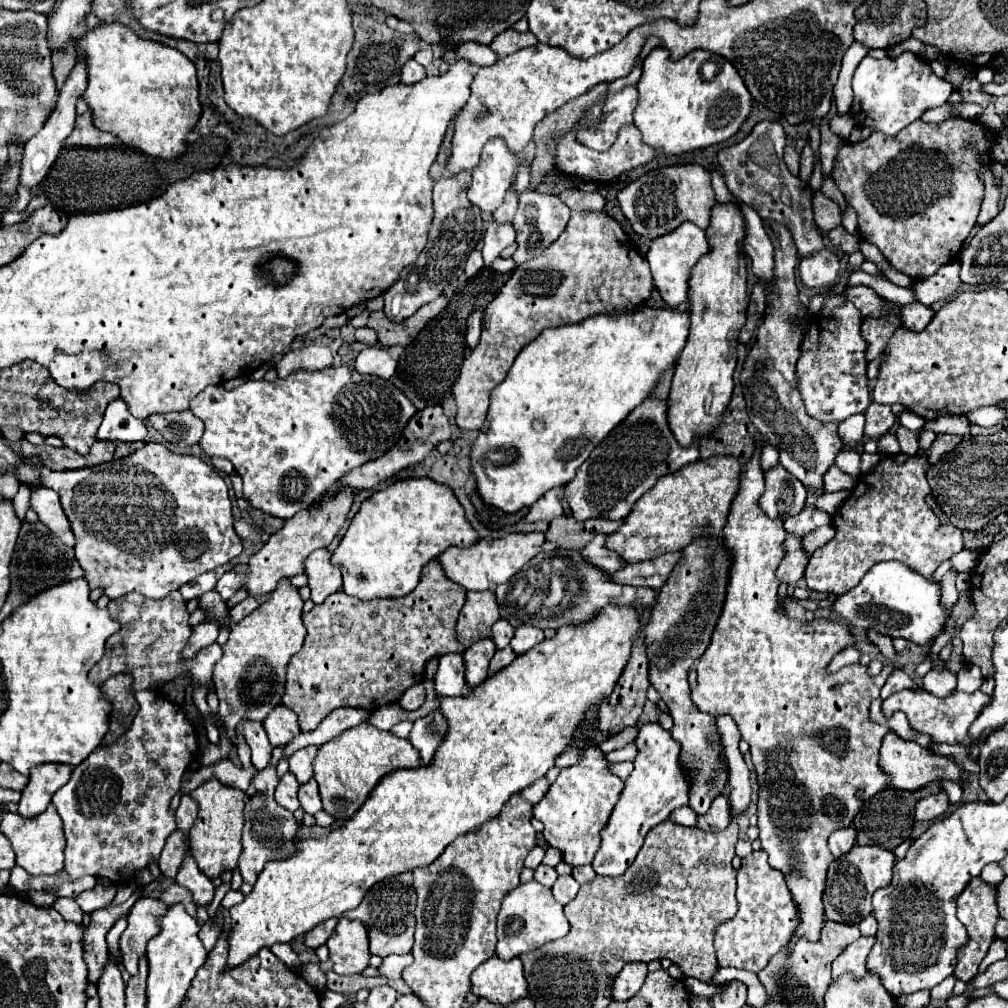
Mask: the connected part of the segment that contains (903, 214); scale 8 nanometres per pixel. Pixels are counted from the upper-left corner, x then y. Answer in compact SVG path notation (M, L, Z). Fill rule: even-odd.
M949 118L941 124L925 124L923 120L917 120L895 136L873 132L867 140L855 146L845 144L835 160L833 180L847 196L849 204L857 210L859 236L875 244L893 268L907 274L911 280L921 280L953 262L977 224L977 214L983 200L983 186L977 176L979 158L989 154L993 140L993 134L977 120ZM967 138L973 138L975 148L963 146Z

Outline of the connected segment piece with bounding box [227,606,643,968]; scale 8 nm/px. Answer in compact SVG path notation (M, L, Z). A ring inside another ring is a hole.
M605 606L589 622L561 626L553 638L545 638L533 650L517 656L507 668L489 676L467 696L439 698L439 708L449 718L449 738L439 746L433 766L391 772L375 786L359 812L343 824L335 822L329 828L301 826L297 834L299 852L283 862L267 862L251 894L239 906L229 908L231 936L227 968L243 964L265 946L291 942L325 918L341 918L343 912L357 908L367 890L381 878L409 872L417 866L429 866L457 836L477 832L485 822L495 818L513 794L555 766L557 756L573 744L575 730L589 706L599 706L613 692L641 626L643 612L635 606Z

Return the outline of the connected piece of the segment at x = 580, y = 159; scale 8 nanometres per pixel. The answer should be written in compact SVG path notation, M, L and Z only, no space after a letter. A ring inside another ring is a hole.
M633 124L625 126L625 130L621 130L621 134L617 136L617 142L605 152L595 152L595 150L589 150L589 148L581 146L575 140L575 130L567 132L565 136L555 138L555 144L557 144L557 164L555 164L555 168L561 174L575 176L575 178L581 178L581 180L589 180L589 182L595 182L595 184L607 184L613 178L617 178L619 174L647 164L655 156L655 150L651 146L643 144L641 134L639 134L637 126L633 126Z

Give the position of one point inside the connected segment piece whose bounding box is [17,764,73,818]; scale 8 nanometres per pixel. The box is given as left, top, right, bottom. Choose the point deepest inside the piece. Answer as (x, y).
(45, 780)

